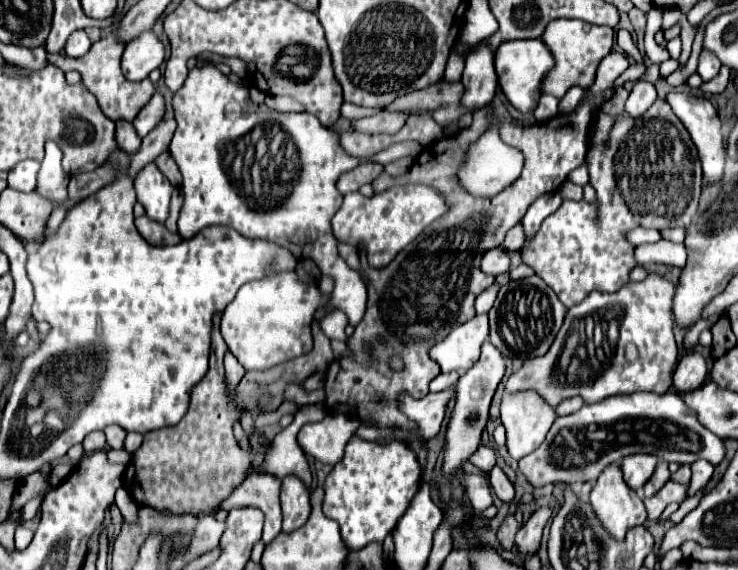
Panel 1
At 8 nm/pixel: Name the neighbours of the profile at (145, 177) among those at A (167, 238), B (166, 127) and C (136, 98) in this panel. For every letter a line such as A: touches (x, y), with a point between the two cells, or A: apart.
A: touches (153, 219)
B: touches (141, 169)
C: apart

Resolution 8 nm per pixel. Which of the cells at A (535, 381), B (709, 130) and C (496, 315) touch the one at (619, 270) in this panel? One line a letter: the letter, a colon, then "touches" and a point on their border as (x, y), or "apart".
A: touches (601, 292)
B: touches (689, 136)
C: touches (552, 289)

